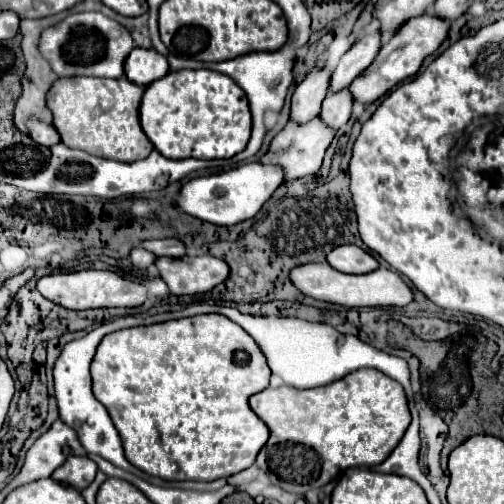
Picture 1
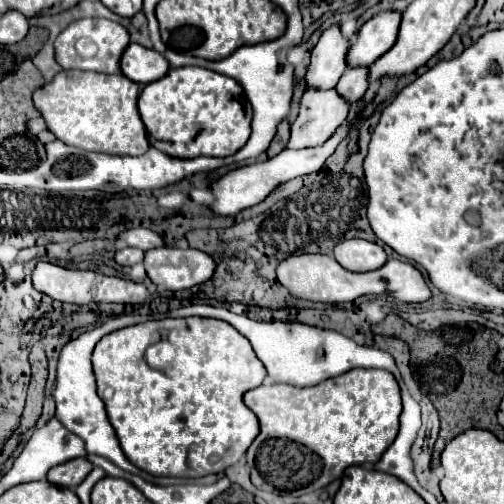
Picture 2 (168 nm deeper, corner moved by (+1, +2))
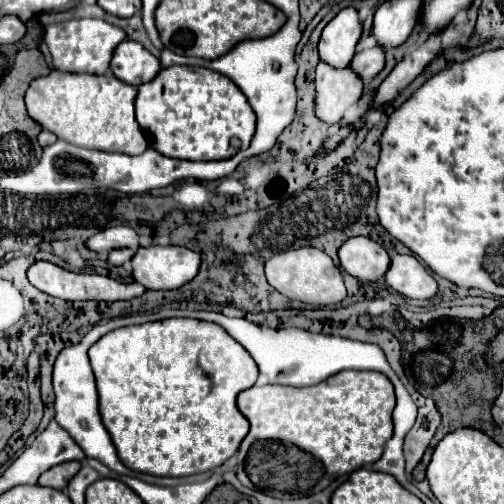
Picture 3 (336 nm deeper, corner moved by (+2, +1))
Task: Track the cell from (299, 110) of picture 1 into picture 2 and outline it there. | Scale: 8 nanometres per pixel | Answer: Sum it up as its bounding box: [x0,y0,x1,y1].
[305,25,349,89]

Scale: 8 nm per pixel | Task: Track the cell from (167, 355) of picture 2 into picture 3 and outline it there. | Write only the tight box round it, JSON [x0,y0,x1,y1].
[90,318,258,476]

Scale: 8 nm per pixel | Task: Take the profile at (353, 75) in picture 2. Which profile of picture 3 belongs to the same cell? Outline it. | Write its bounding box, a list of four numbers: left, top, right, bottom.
[350,46,384,80]

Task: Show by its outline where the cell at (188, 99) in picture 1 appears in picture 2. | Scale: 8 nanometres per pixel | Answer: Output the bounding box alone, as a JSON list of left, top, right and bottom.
[137,67,251,159]

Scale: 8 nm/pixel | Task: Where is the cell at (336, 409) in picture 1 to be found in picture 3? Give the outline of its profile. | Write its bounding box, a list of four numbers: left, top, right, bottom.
[238,370,396,498]

